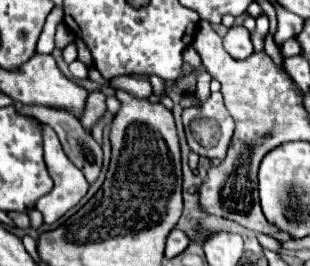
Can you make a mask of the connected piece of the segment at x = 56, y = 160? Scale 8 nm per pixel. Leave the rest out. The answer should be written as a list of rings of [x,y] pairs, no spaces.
[[[41,124],[41,132],[45,164],[49,176],[53,178],[53,188],[49,194],[41,196],[39,202],[35,202],[35,208],[43,214],[45,224],[53,224],[87,194],[89,182],[85,180],[83,172],[67,158],[57,134],[47,124]]]

